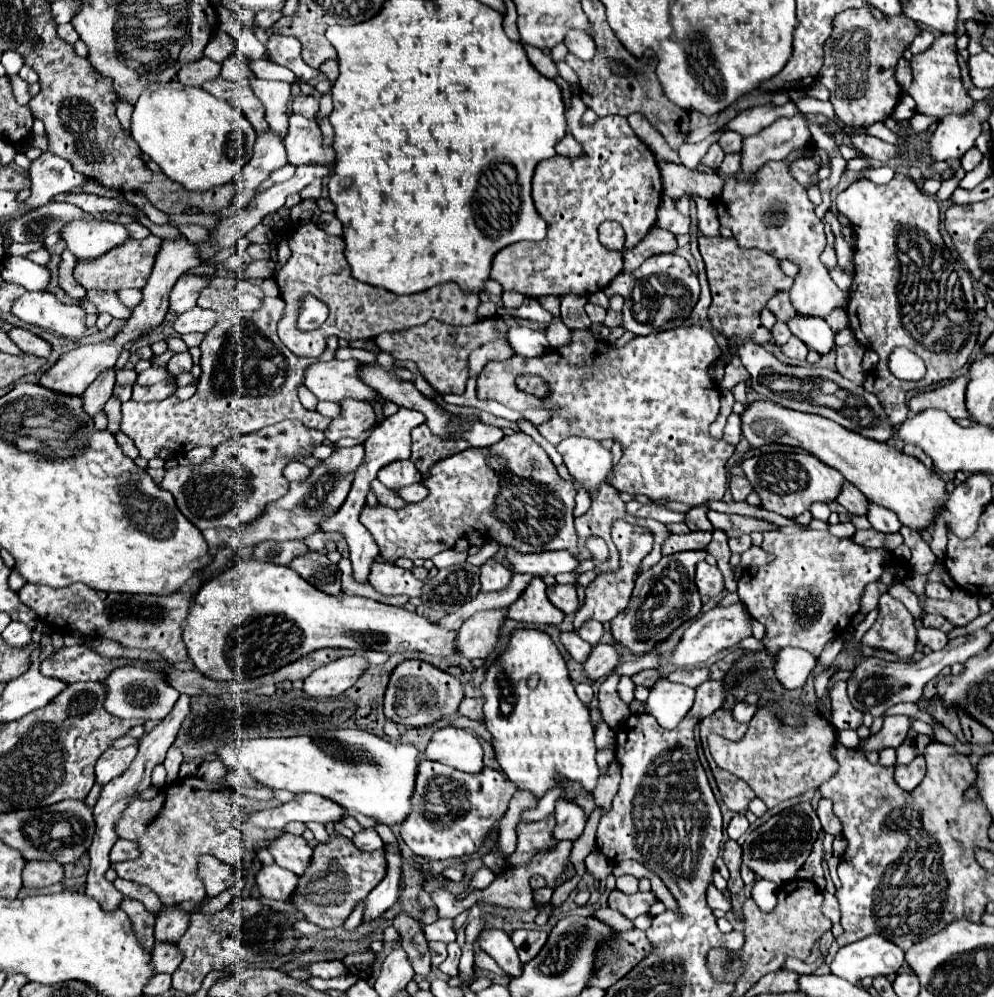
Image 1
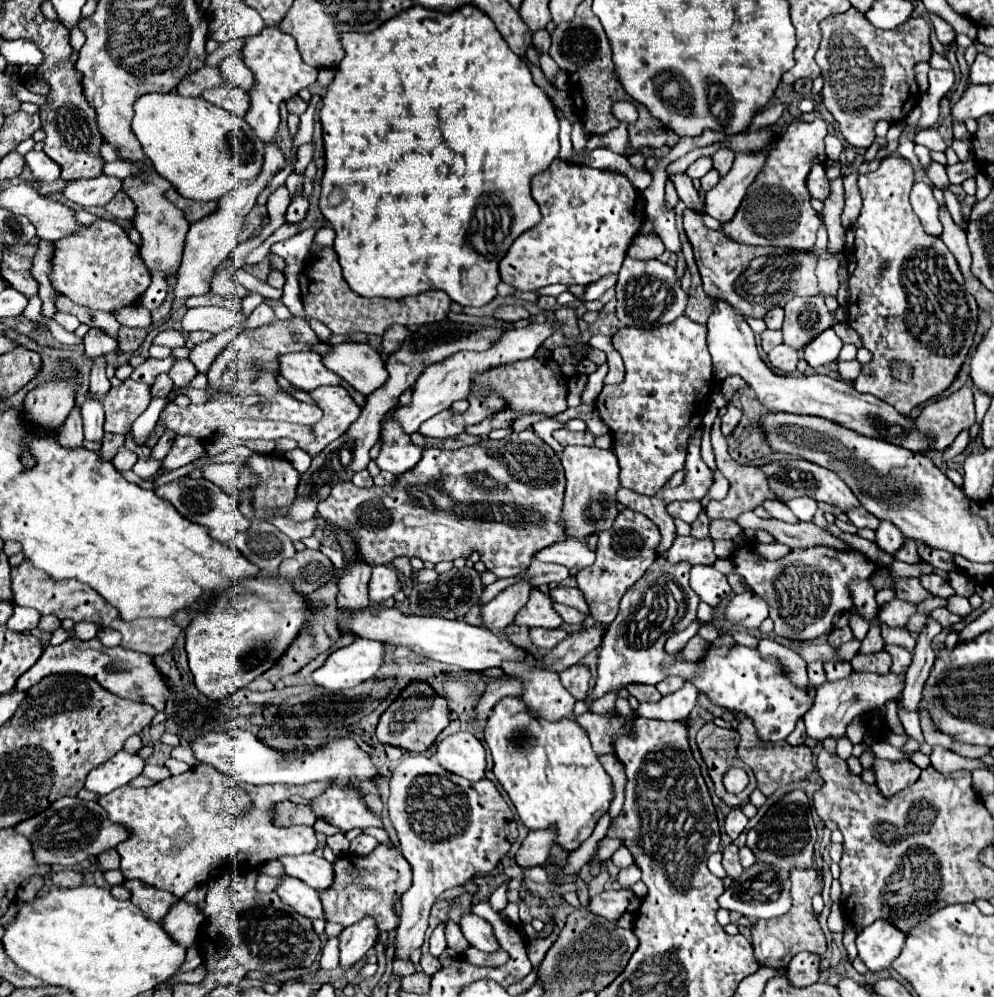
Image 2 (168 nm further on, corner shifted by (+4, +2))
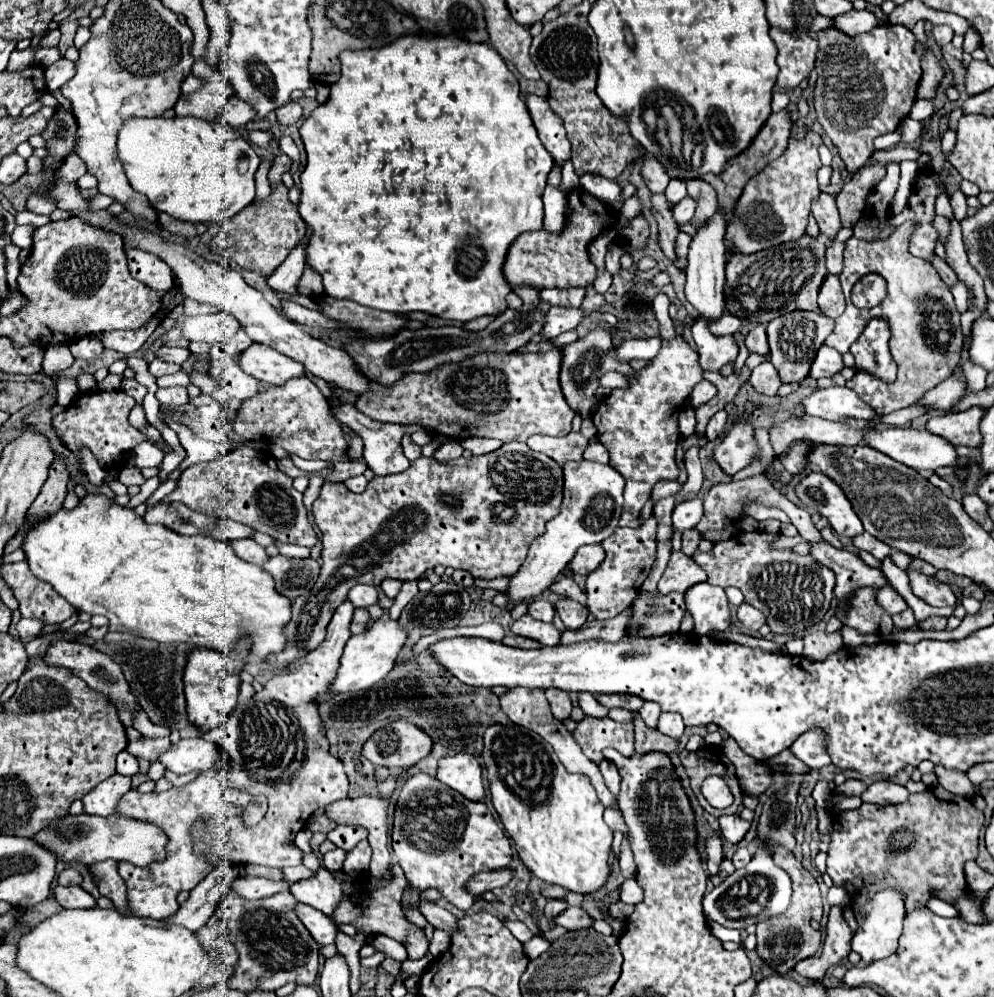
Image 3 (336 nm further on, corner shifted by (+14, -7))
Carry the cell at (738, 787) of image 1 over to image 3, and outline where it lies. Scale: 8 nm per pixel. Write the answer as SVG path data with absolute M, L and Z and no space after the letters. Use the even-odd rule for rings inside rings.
M705 746L705 748L697 750L697 752L687 752L687 750L683 750L683 752L681 752L681 762L683 762L683 766L685 766L685 772L687 772L689 780L691 780L691 788L693 788L693 792L695 792L699 804L701 804L709 814L713 814L713 816L719 818L719 816L723 816L723 814L735 814L735 812L739 810L743 794L741 794L741 790L739 790L739 786L737 786L735 768L733 768L731 762L727 764L727 758L723 756L721 748ZM709 774L721 776L721 778L727 782L727 786L731 788L731 792L733 792L733 796L735 796L731 808L717 810L717 808L709 806L709 802L701 796L701 790L699 790L699 788L701 788L701 782L703 782L705 776L709 776Z

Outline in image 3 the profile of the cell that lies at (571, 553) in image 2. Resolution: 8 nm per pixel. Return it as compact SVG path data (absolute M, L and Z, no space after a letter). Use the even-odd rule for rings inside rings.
M589 544L577 550L575 558L569 562L569 568L573 570L573 574L589 574L601 564L603 558L605 558L605 550L601 548L601 544Z

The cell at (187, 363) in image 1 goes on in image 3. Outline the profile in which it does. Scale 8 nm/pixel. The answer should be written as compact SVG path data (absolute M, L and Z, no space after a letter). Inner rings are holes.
M173 386L173 388L159 388L157 390L157 400L165 406L173 406L173 408L181 408L185 404L189 404L189 394L187 388L183 386Z

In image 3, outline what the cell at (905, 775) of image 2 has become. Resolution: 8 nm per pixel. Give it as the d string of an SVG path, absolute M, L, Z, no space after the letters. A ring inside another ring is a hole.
M875 782L871 784L863 794L861 794L861 800L863 802L871 802L871 804L879 804L879 806L885 806L885 804L901 804L909 798L909 792L905 786L899 786L895 782Z

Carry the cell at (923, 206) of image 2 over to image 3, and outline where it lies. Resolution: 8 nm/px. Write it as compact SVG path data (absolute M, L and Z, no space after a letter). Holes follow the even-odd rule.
M935 256L935 260L933 260L933 268L937 268L937 272L939 272L941 280L943 280L949 288L953 288L953 286L959 282L957 274L953 272L953 268L951 268L949 264L945 264L945 260L941 260L939 256Z

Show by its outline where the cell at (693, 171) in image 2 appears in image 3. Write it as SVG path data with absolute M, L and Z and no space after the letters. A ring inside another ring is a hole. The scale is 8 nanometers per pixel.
M671 180L667 190L665 190L665 198L669 204L679 204L683 198L687 196L687 188L683 180Z

